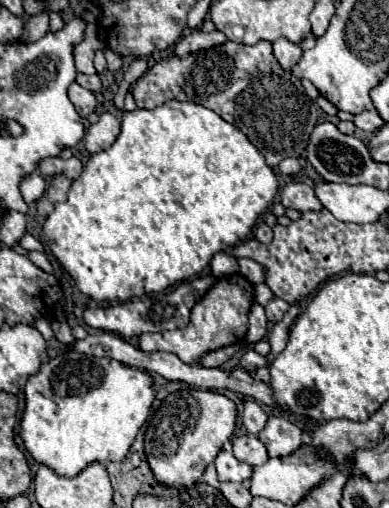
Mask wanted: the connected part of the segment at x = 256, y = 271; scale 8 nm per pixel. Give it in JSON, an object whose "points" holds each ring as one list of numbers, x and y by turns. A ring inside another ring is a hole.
{"points":[[238,259,238,265,240,265,240,271,238,273,242,277,246,277,252,285,264,281,264,269,256,261,252,261,252,259]]}

